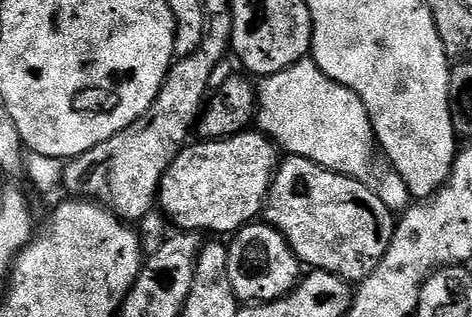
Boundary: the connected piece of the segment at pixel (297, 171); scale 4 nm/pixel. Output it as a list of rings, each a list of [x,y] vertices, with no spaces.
[[[292,155],[286,156],[273,174],[263,217],[285,236],[302,266],[339,275],[339,279],[350,283],[367,280],[379,267],[379,259],[391,247],[395,228],[394,210],[379,199],[376,188],[316,165],[311,159]]]

